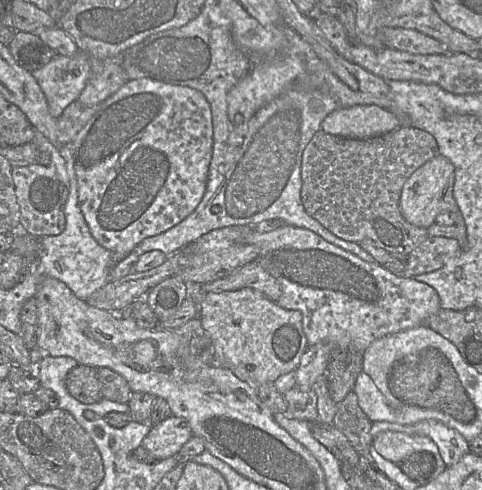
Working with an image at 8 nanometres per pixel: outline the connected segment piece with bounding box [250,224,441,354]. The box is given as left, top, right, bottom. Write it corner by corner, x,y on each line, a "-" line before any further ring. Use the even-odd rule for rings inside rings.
288,224
266,232
254,229
250,243
259,248
259,255
254,262
258,262
280,286
281,294
275,301
276,304
301,313
302,329
308,347
327,343
335,350
363,354
373,341
381,337
427,326
428,319
441,308
438,293
431,286
418,282
413,277
397,276
376,261
366,262
308,229

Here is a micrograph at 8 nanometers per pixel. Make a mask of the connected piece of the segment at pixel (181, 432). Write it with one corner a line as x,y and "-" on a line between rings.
170,415
151,427
142,440
141,446
156,460
163,460
176,455
192,436
186,420

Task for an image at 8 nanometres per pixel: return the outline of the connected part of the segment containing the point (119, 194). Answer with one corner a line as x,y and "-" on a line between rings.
150,78
129,80
98,105
96,113
70,144
81,212
94,239
112,253
114,266
132,252
142,240
170,229
189,216
200,203
206,190
208,170
212,159
213,126
210,104
200,91
190,87
167,84

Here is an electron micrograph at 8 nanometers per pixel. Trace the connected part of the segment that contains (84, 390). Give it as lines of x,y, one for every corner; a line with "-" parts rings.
79,364
66,376
67,391
83,404
94,404
103,399
96,370
91,366

